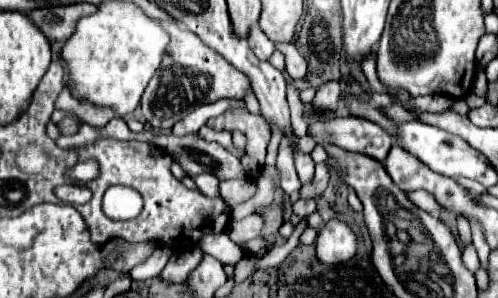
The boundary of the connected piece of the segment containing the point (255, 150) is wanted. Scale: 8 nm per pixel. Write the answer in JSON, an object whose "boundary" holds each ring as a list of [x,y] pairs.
{"boundary":[[[235,109],[231,113],[231,123],[229,123],[229,113],[223,117],[217,117],[217,119],[211,119],[207,125],[213,127],[213,129],[239,129],[243,131],[247,137],[249,137],[249,145],[247,145],[247,155],[257,159],[259,165],[263,165],[265,161],[265,149],[267,149],[267,143],[271,139],[271,131],[269,131],[269,125],[265,123],[265,119],[261,115],[251,115],[243,109]]]}

